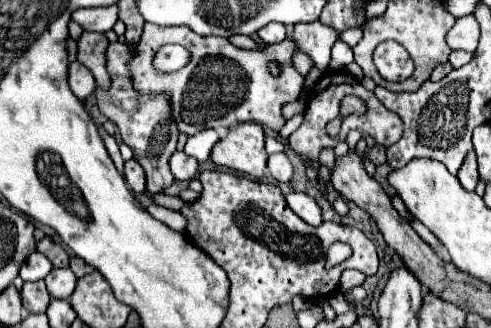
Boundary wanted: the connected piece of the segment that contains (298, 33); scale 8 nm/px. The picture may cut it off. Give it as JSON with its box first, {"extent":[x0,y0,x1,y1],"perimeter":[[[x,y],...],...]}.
{"extent":[293,20,339,88],"perimeter":[[[319,20],[293,26],[293,40],[297,42],[297,48],[303,50],[305,54],[309,54],[315,62],[315,68],[305,78],[305,88],[311,88],[317,82],[317,78],[321,76],[321,72],[329,66],[331,48],[337,42],[337,38],[339,38],[339,34],[335,32],[335,28],[329,28],[329,26],[321,24]]]}

